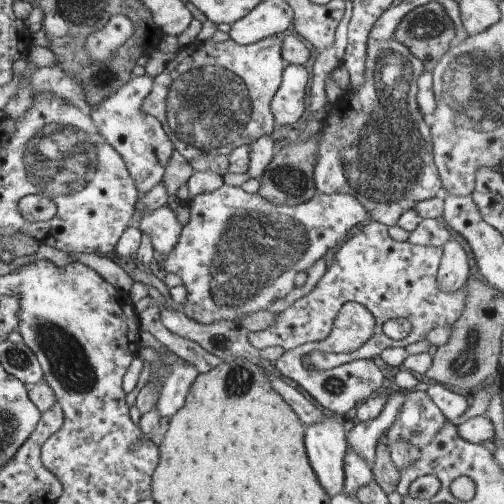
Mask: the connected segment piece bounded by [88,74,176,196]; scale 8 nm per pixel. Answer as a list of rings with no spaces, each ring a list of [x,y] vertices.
[[[148,74],[132,76],[122,88],[103,98],[99,105],[92,107],[88,112],[99,133],[121,154],[140,196],[161,182],[170,155],[176,150],[176,141],[167,129],[162,128],[157,118],[140,110],[143,100],[150,94],[152,85],[153,78]]]

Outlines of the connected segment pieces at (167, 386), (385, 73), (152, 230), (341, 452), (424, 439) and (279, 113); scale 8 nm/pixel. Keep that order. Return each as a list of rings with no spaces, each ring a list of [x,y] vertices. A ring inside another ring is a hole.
[[[182,360],[169,367],[169,370],[155,404],[155,409],[162,418],[174,416],[184,406],[192,381],[198,376],[197,370]]]
[[[393,37],[385,41],[376,41],[374,39],[367,40],[367,59],[365,62],[365,81],[358,89],[344,91],[343,98],[336,103],[329,104],[329,109],[325,110],[327,118],[322,118],[324,127],[319,136],[319,151],[317,156],[317,163],[313,172],[314,184],[318,192],[324,194],[334,193],[348,193],[350,196],[355,196],[356,200],[363,204],[363,207],[369,212],[369,218],[372,221],[378,221],[391,227],[397,224],[398,219],[404,212],[414,209],[418,201],[429,200],[436,197],[436,193],[441,188],[441,180],[434,165],[432,157],[432,138],[431,126],[429,120],[425,119],[417,107],[417,78],[422,74],[422,62],[406,48],[404,44],[399,43]]]
[[[167,205],[143,215],[138,226],[143,234],[146,233],[149,236],[160,260],[172,252],[178,242],[182,227],[175,212]]]
[[[329,414],[315,425],[305,426],[305,449],[322,488],[330,498],[343,492],[344,457],[349,446],[346,432],[349,425]]]
[[[413,389],[405,394],[395,421],[384,435],[384,441],[404,441],[419,449],[426,448],[446,422],[444,414],[427,392]]]
[[[288,64],[283,70],[280,88],[271,100],[271,111],[277,124],[294,124],[306,110],[306,84],[308,72],[304,65]]]

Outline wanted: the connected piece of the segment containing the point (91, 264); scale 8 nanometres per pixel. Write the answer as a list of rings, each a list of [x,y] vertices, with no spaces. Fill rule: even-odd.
[[[72,251],[69,253],[74,263],[80,262],[84,266],[95,270],[104,280],[107,280],[117,289],[128,292],[132,288],[134,281],[130,274],[126,273],[124,268],[110,258],[98,256],[95,253],[74,253]]]

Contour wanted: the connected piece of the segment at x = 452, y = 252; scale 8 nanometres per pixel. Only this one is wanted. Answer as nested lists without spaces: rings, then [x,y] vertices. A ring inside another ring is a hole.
[[[452,238],[443,246],[437,273],[438,286],[445,292],[456,292],[467,284],[469,276],[468,256],[461,244]]]

